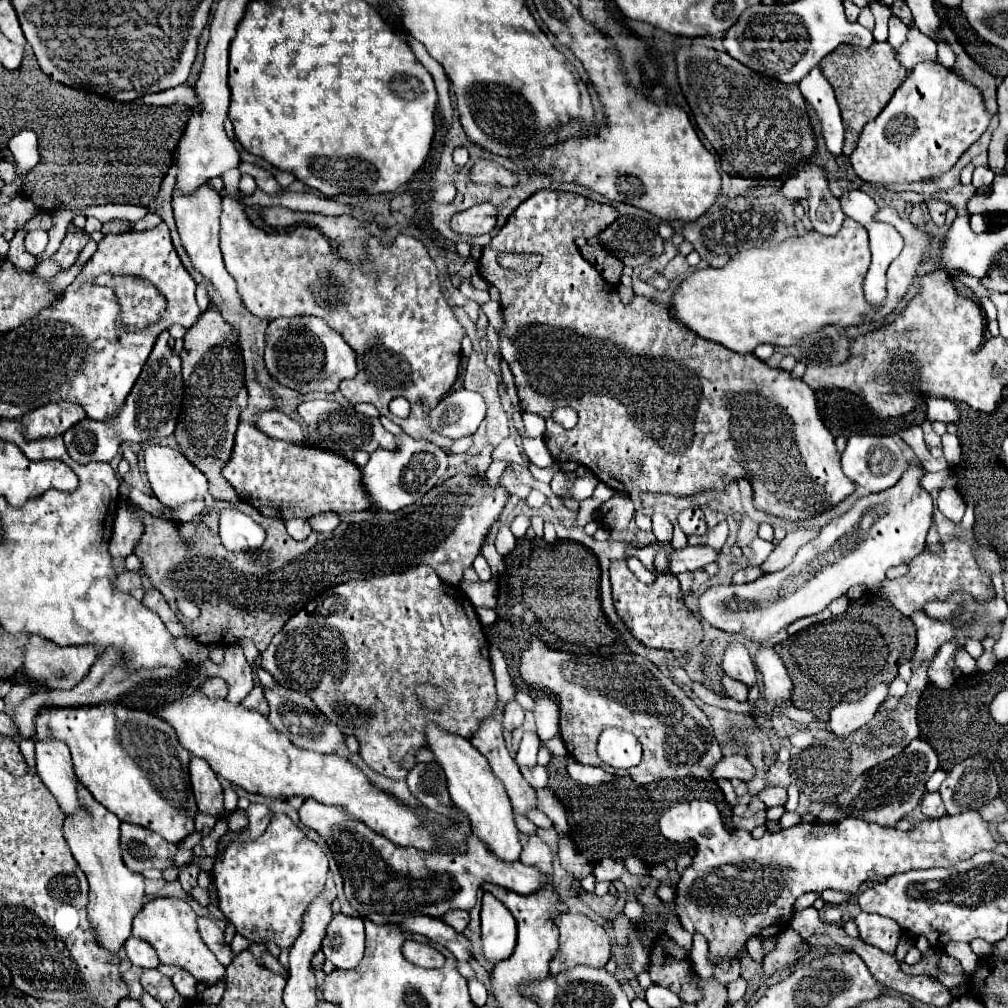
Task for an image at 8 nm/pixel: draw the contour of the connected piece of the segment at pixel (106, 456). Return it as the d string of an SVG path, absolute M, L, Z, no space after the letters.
M161 332L157 338L141 376L137 378L129 398L121 406L119 414L113 418L113 422L95 422L91 418L85 418L83 422L77 422L77 426L69 428L65 432L65 448L69 456L79 464L89 462L111 462L117 452L119 444L123 440L127 442L145 442L145 440L161 440L175 430L179 406L183 396L183 380L181 380L181 358L173 354L169 348L169 332Z

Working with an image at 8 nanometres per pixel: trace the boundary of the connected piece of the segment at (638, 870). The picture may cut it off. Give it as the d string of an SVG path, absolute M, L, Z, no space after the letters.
M629 856L623 860L623 864L625 864L625 870L631 874L647 874L647 866L637 857Z

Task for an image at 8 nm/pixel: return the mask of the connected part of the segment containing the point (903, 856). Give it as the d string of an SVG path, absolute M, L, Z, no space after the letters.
M691 800L671 806L659 820L659 830L667 840L693 840L697 844L697 856L685 870L675 888L677 916L683 930L703 934L709 942L709 958L719 964L733 958L751 936L771 938L781 934L793 916L793 900L805 892L837 890L847 892L849 900L859 892L859 886L867 880L889 878L919 868L947 868L961 860L971 858L981 850L995 850L997 840L993 838L989 824L979 812L963 812L959 816L945 816L935 820L917 822L913 830L901 832L895 828L883 828L879 824L869 824L855 818L845 818L841 822L809 822L797 824L781 832L765 832L763 838L755 840L749 832L737 830L727 832L719 826L719 810L713 802Z

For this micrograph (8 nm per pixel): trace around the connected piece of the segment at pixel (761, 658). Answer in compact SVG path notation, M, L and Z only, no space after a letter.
M759 644L757 656L755 656L755 666L763 676L765 682L765 692L759 700L753 702L755 712L751 712L751 716L755 716L757 712L763 712L765 706L773 706L773 708L781 708L783 714L787 714L789 718L801 724L810 724L817 720L815 715L810 711L797 710L791 704L791 690L793 690L793 682L779 658L779 654L773 650L771 644Z

